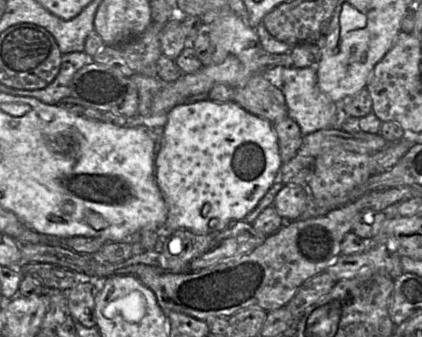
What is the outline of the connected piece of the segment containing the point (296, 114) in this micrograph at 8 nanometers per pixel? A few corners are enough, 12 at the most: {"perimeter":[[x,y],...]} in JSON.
{"perimeter":[[316,66],[260,74],[281,90],[303,136],[345,118],[319,90]]}

